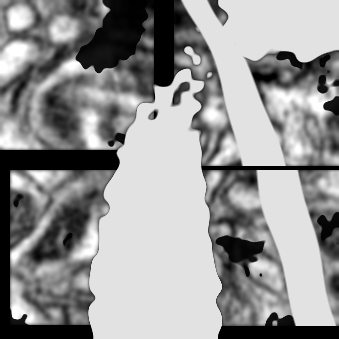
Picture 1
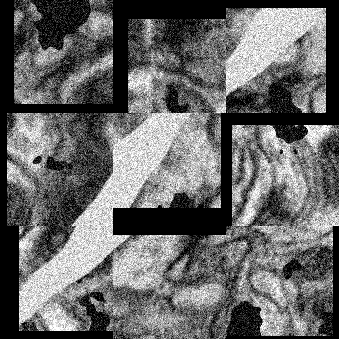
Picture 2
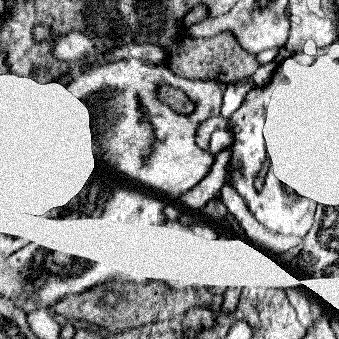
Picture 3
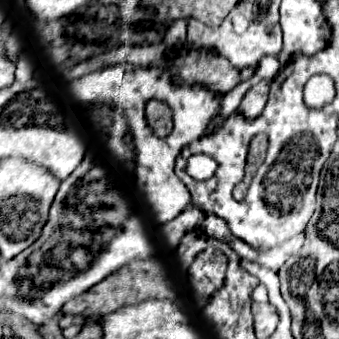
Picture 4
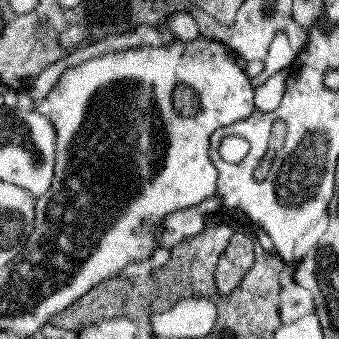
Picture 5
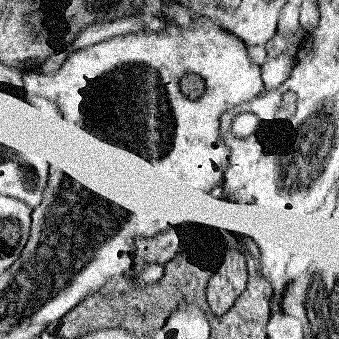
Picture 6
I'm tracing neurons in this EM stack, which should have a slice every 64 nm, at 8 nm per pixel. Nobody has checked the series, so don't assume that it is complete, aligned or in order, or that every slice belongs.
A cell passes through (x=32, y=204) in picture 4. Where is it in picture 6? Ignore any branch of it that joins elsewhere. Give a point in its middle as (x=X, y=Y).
(x=0, y=223)

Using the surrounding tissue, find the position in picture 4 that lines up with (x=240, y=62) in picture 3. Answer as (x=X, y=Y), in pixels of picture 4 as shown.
(x=231, y=74)

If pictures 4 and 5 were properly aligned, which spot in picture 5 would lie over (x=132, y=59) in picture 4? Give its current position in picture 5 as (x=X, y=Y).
(x=153, y=45)

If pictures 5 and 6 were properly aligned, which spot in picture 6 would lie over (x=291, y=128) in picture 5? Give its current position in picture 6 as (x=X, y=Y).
(x=303, y=97)

